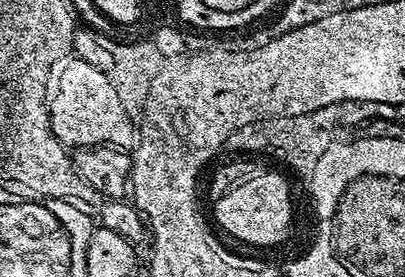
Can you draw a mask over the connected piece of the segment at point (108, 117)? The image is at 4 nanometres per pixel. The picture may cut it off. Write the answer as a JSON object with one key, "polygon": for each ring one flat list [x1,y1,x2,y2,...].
{"polygon":[[75,58,65,59,55,73,48,113,52,132,69,150,101,146,128,150,138,139,137,125,122,106,109,73]]}

